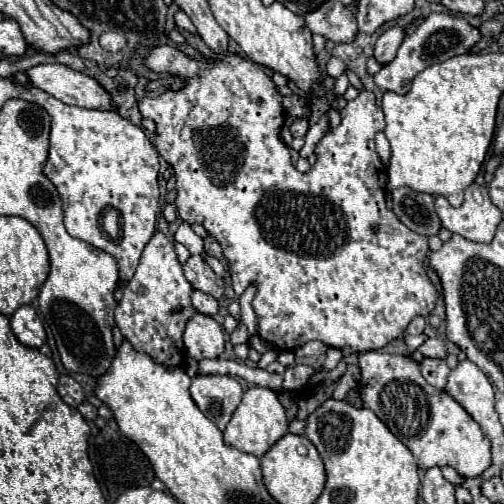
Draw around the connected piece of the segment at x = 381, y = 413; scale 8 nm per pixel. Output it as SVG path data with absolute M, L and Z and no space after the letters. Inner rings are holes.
M360 352L358 366L362 370L360 398L364 394L364 408L374 410L390 432L408 446L420 468L452 466L464 478L476 478L490 468L490 440L482 426L450 394L430 386L420 372L420 362L410 354Z

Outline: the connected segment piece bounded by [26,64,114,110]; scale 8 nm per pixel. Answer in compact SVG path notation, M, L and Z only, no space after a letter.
M38 64L26 70L28 82L34 88L62 100L64 104L74 104L82 108L114 110L108 92L90 76L72 70L64 64Z

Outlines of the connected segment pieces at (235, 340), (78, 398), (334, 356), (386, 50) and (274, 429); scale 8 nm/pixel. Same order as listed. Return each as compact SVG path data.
M240 322L238 328L236 328L236 330L232 332L232 336L230 336L230 342L236 346L236 344L248 344L248 340L250 340L250 334L248 334L246 326Z
M62 374L60 380L58 380L58 394L60 398L68 404L68 406L78 406L84 402L84 392L82 392L82 386L70 378L68 374Z
M328 348L328 352L326 352L326 360L324 360L322 368L332 370L332 368L336 368L336 364L338 364L340 360L342 360L342 352L340 352L338 348Z
M390 28L390 30L386 30L378 38L378 42L374 46L374 58L376 58L376 62L382 64L382 66L386 66L388 62L392 62L394 56L396 56L398 46L402 42L402 38L404 38L404 30L402 28Z
M254 386L248 392L244 392L240 406L236 408L232 420L224 430L224 442L240 452L262 458L286 432L288 432L288 418L282 404L278 402L276 392L270 388Z

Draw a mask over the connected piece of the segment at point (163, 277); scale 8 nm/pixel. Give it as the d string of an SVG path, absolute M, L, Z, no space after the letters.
M156 232L146 244L136 274L128 282L122 300L116 308L116 324L136 352L150 356L156 364L168 370L186 366L186 348L182 334L188 320L196 314L192 302L192 286L184 278L182 264L176 258L174 244L162 232Z

